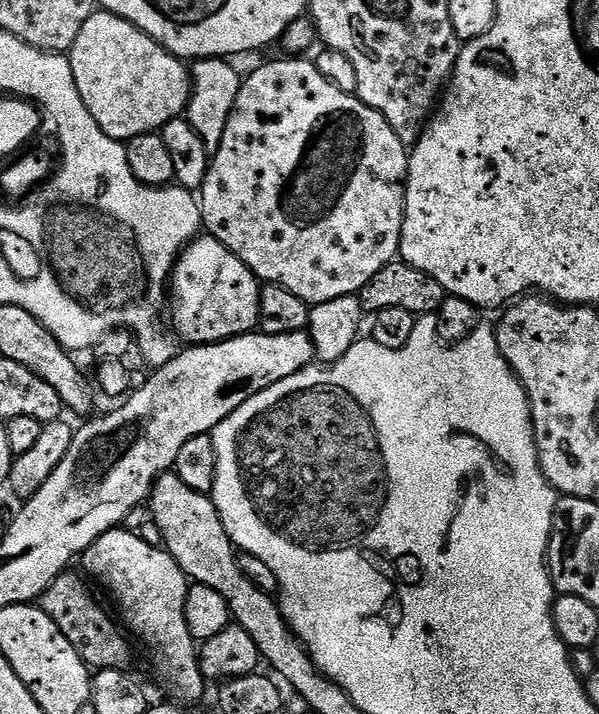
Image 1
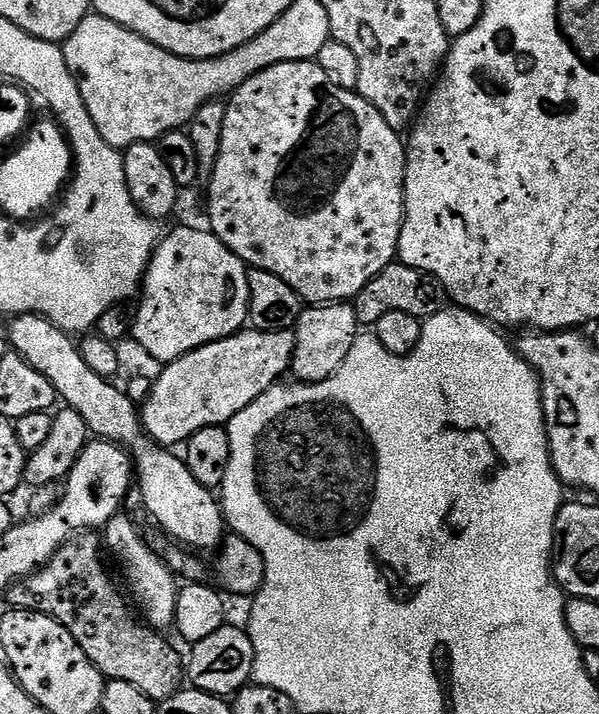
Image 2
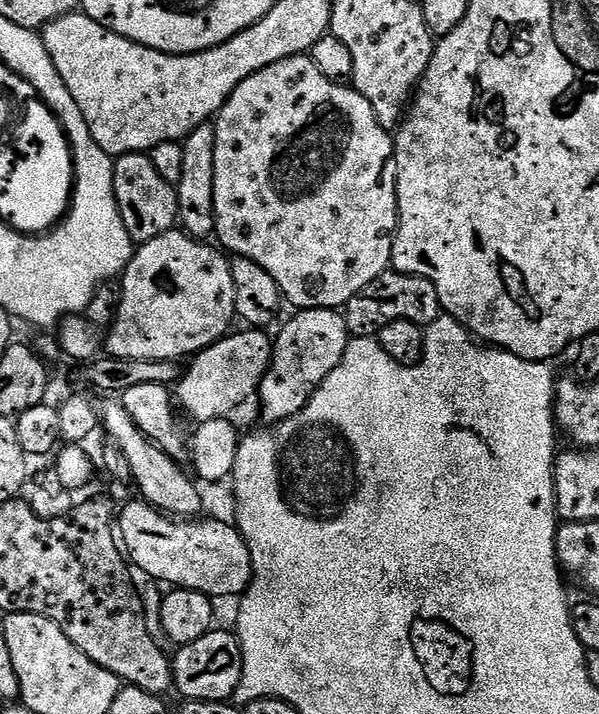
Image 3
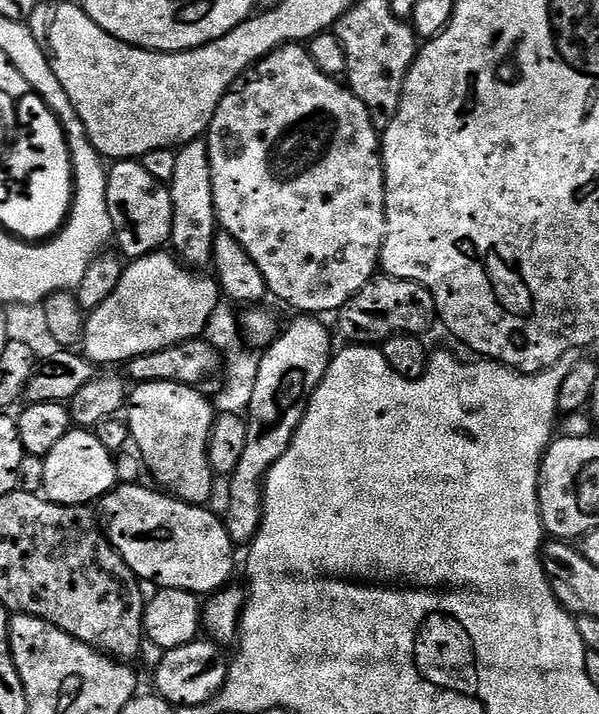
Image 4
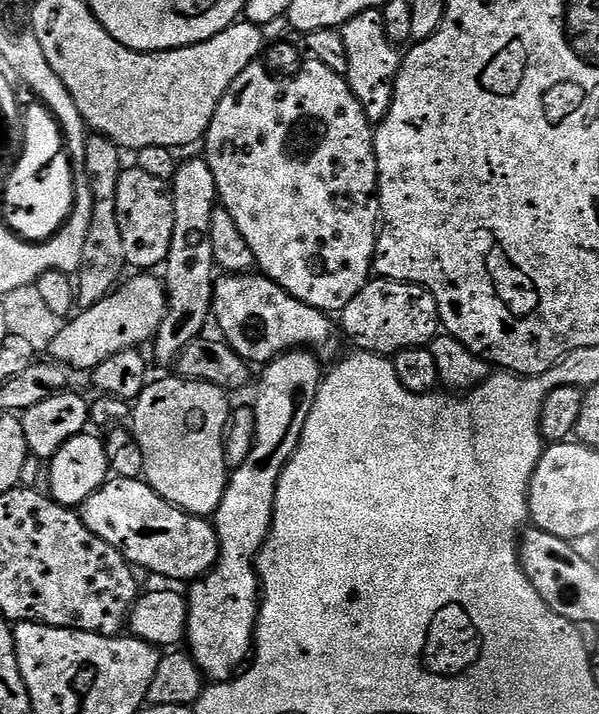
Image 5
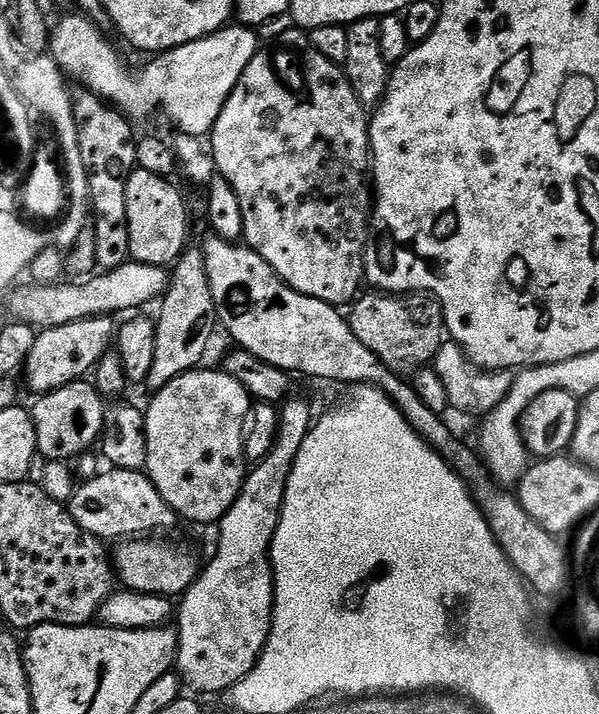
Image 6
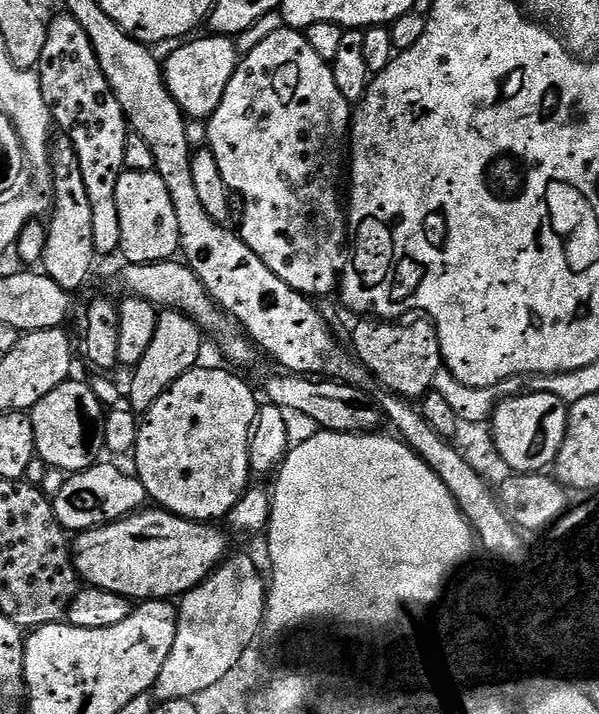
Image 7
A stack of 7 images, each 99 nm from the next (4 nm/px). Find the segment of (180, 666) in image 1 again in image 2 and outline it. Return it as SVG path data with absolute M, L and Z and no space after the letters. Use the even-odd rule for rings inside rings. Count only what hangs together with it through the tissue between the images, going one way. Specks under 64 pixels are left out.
M118 514L109 524L105 524L102 529L102 544L114 559L120 563L120 568L124 571L124 576L128 579L127 591L132 591L131 599L140 603L140 608L144 611L143 619L147 621L153 629L171 629L176 622L176 594L178 591L177 577L167 563L160 561L160 556L147 544L140 540L136 533L136 528L132 525L132 520L125 514Z

